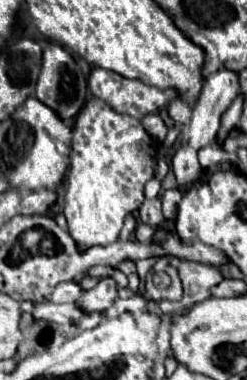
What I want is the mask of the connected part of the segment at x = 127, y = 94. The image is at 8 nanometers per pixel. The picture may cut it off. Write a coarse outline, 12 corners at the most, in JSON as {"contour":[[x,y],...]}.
{"contour":[[94,67],[88,87],[114,111],[142,119],[176,89],[154,93],[140,79]]}

